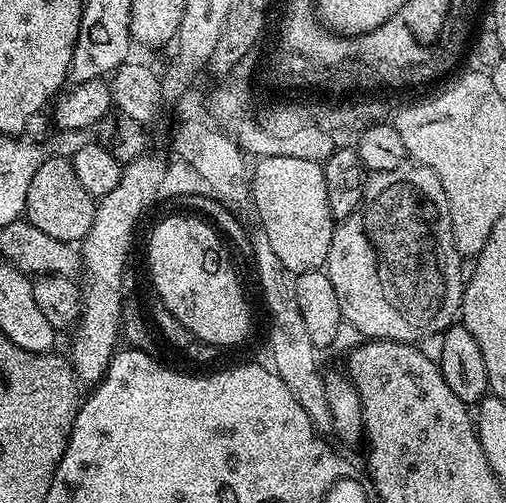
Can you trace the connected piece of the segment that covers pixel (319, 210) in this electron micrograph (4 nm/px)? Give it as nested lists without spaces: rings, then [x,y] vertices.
[[[268,157],[259,158],[253,164],[250,181],[250,198],[252,211],[258,214],[260,229],[268,237],[276,257],[289,271],[301,273],[303,271],[317,271],[325,264],[328,249],[332,245],[332,237],[336,221],[328,209],[328,189],[326,178],[322,172],[323,164],[319,161],[304,161],[300,157]]]

